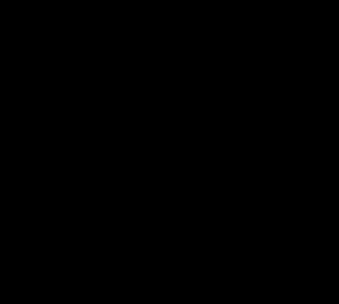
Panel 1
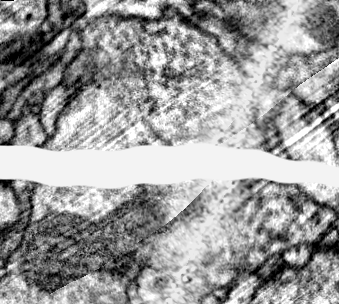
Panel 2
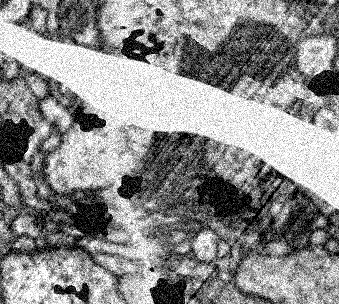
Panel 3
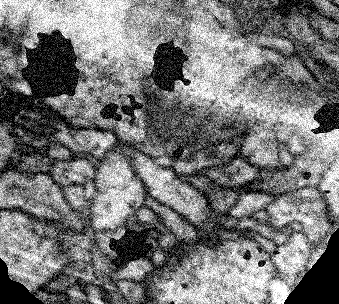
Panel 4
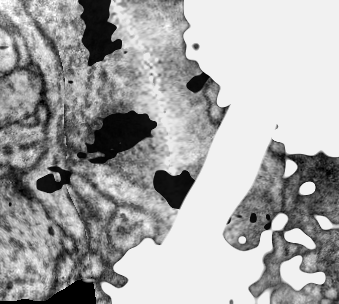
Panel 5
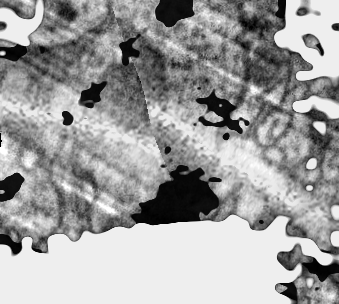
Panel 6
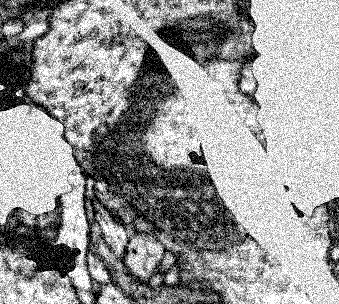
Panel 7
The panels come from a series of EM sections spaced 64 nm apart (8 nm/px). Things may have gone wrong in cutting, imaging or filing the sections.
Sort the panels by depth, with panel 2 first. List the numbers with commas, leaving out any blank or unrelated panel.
2, 5, 7, 4, 6, 3

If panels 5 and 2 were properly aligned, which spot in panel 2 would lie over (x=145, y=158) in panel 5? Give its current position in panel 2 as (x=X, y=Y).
(x=114, y=235)

